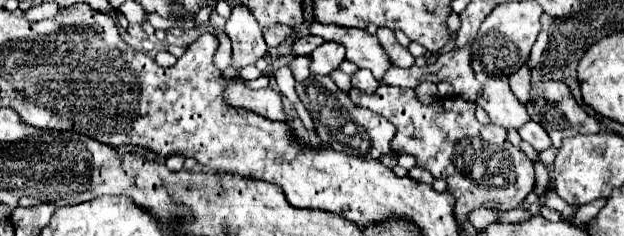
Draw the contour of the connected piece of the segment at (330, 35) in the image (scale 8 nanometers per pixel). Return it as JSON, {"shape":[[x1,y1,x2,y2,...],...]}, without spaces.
{"shape":[[312,21,308,25,312,35,322,37,324,41,336,41,346,47,346,59,354,61,360,69,370,69,376,79,382,79,384,71,390,67,388,55,382,51,376,35,370,35,364,29,340,27,340,25,322,25]]}

